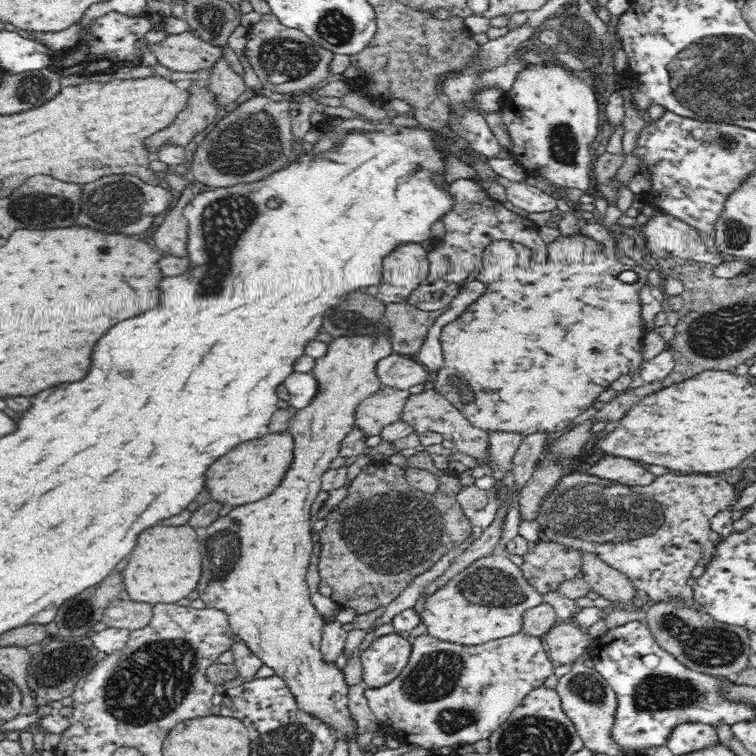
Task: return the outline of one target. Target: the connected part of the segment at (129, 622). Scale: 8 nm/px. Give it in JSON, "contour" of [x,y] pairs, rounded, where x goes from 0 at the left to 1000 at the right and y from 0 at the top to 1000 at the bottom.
{"contour":[[[151,792],[143,798],[135,819],[143,829],[177,835],[190,831],[201,817],[200,799]]]}

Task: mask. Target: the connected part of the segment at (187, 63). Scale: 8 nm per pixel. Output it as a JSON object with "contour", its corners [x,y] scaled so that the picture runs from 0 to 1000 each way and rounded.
{"contour":[[[251,40],[222,44],[200,61],[208,83],[230,95],[257,95],[280,90],[294,77],[294,61],[255,45]]]}

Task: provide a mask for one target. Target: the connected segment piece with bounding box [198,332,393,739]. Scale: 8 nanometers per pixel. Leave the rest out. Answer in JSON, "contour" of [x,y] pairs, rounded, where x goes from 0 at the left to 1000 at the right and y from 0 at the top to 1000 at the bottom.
{"contour":[[[483,439],[475,440],[471,446],[463,447],[443,447],[439,450],[434,458],[434,471],[429,471],[425,476],[418,476],[418,484],[413,489],[411,497],[418,503],[418,516],[414,521],[410,532],[399,540],[393,540],[389,548],[384,548],[384,554],[381,556],[381,563],[378,563],[377,571],[385,577],[388,583],[386,593],[386,608],[376,624],[376,632],[370,635],[370,640],[362,646],[360,653],[354,653],[352,659],[347,659],[344,664],[336,664],[336,667],[328,667],[323,669],[320,675],[307,675],[302,683],[286,688],[278,698],[272,701],[262,701],[265,706],[265,714],[267,714],[267,741],[270,741],[270,762],[267,762],[267,772],[265,772],[265,786],[270,791],[270,796],[275,803],[283,803],[290,806],[296,806],[302,811],[304,819],[304,828],[307,836],[313,839],[313,844],[328,853],[328,857],[333,858],[336,864],[357,884],[365,888],[365,893],[372,896],[381,906],[385,914],[389,918],[389,922],[394,926],[394,933],[405,942],[413,944],[418,943],[422,950],[427,950],[433,955],[437,955],[451,971],[459,971],[462,978],[470,976],[472,974],[468,970],[468,955],[466,954],[462,942],[458,939],[458,915],[460,915],[460,909],[455,903],[455,892],[450,889],[444,882],[431,882],[429,876],[426,876],[426,869],[423,869],[422,854],[427,844],[427,833],[430,825],[425,819],[423,811],[415,804],[415,800],[410,796],[409,792],[409,771],[407,757],[410,757],[410,743],[413,743],[413,733],[415,731],[415,702],[413,693],[413,667],[418,664],[418,656],[426,651],[425,644],[425,632],[426,627],[431,624],[439,616],[439,611],[444,606],[451,603],[450,595],[452,595],[452,585],[455,585],[458,577],[466,571],[471,561],[471,545],[474,537],[480,529],[484,529],[484,525],[488,525],[492,520],[500,519],[500,515],[505,509],[500,496],[497,495],[497,483],[499,479],[519,468],[520,463],[515,456],[513,446],[505,444],[505,447],[492,447],[485,444]]]}

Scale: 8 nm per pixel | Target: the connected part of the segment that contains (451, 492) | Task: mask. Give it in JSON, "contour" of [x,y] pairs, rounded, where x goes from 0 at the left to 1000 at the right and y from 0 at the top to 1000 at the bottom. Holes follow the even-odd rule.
{"contour":[[[553,597],[550,602],[542,603],[538,606],[540,619],[548,619],[548,622],[562,622],[566,627],[573,627],[579,634],[579,643],[577,648],[571,651],[561,651],[553,648],[548,642],[542,640],[540,635],[537,635],[537,622],[534,619],[529,619],[529,616],[520,616],[513,612],[508,619],[495,619],[495,614],[497,612],[492,608],[491,612],[478,619],[478,624],[467,634],[467,639],[459,646],[460,655],[450,664],[446,669],[440,671],[437,676],[437,680],[431,683],[431,696],[422,706],[422,717],[425,721],[429,721],[429,729],[425,730],[422,735],[422,745],[418,749],[419,757],[425,763],[426,771],[433,772],[439,779],[438,790],[448,798],[454,803],[468,804],[472,811],[481,812],[487,810],[495,810],[497,804],[503,804],[508,802],[508,799],[516,799],[519,794],[521,794],[537,775],[550,762],[556,762],[558,757],[563,757],[567,751],[571,751],[571,747],[581,738],[598,726],[601,722],[606,722],[611,720],[611,717],[623,706],[623,696],[622,689],[619,687],[620,680],[614,677],[610,669],[606,667],[603,655],[608,644],[608,636],[606,630],[601,626],[593,628],[593,626],[587,626],[577,619],[577,614],[574,614],[574,608],[571,607],[571,602],[569,602],[565,597]],[[479,706],[489,706],[487,712],[476,712]]]}

